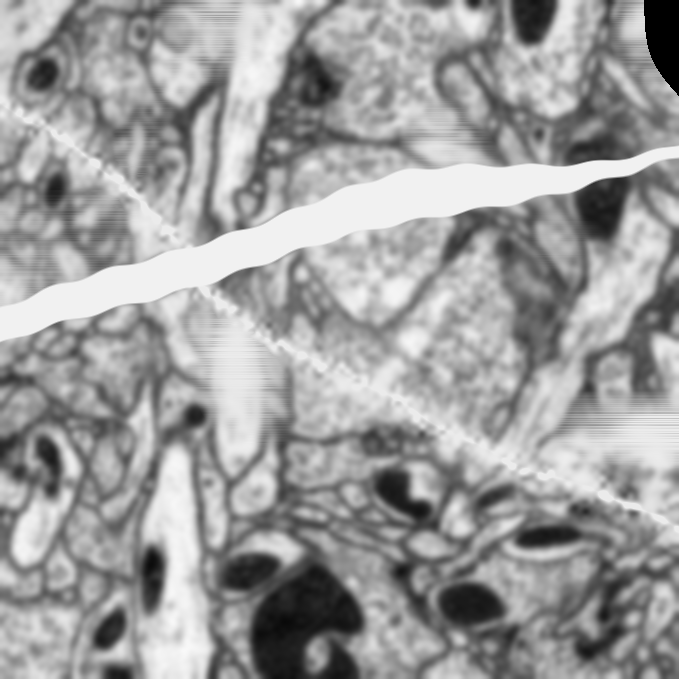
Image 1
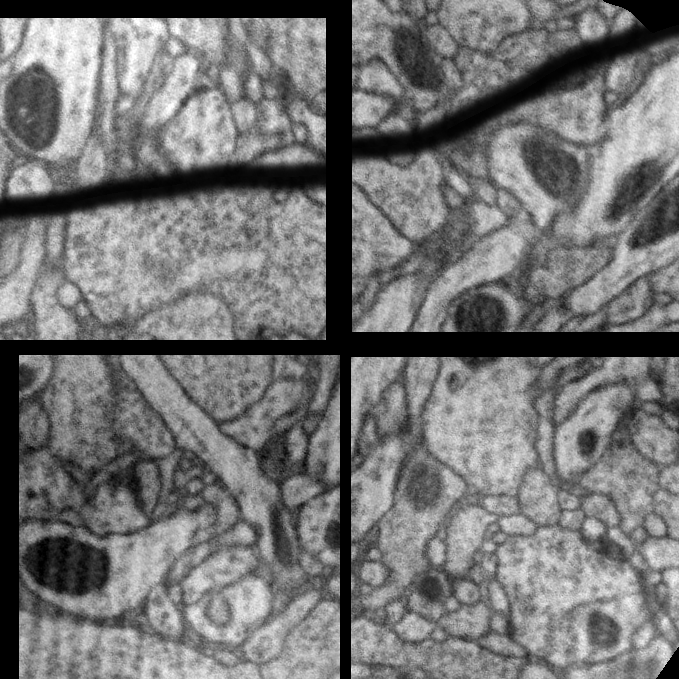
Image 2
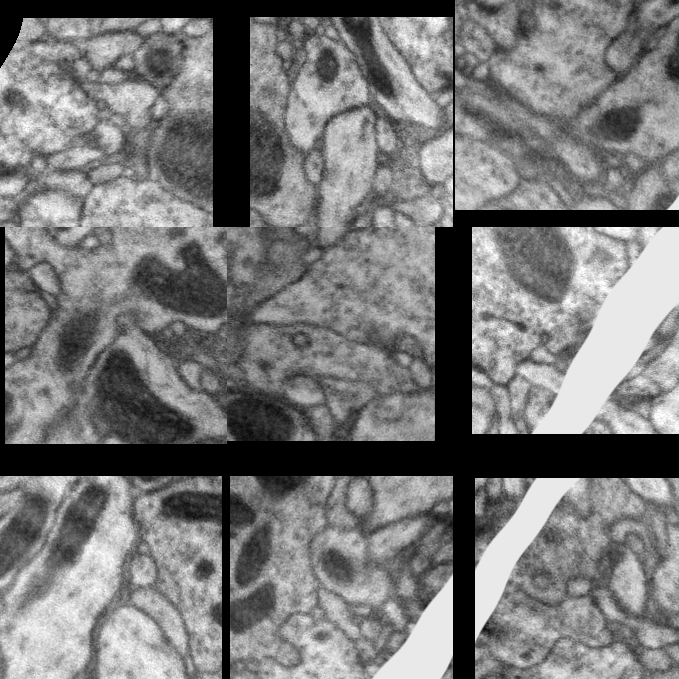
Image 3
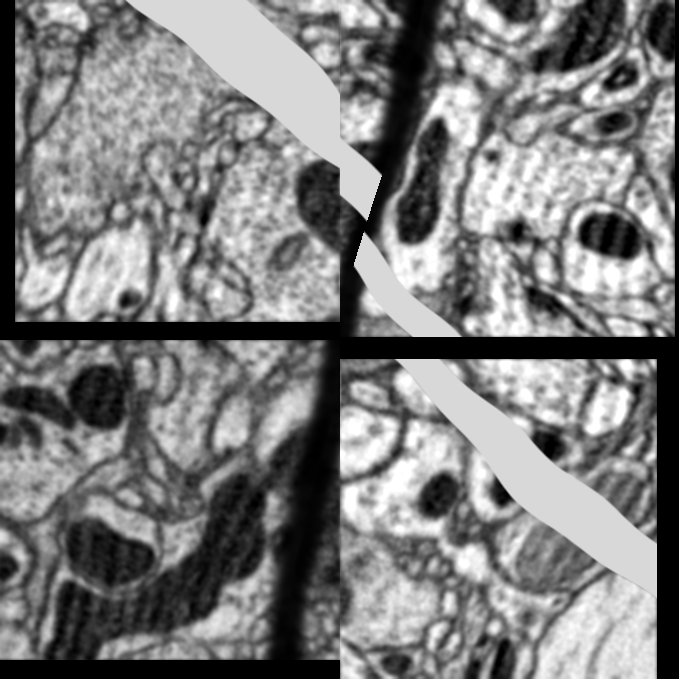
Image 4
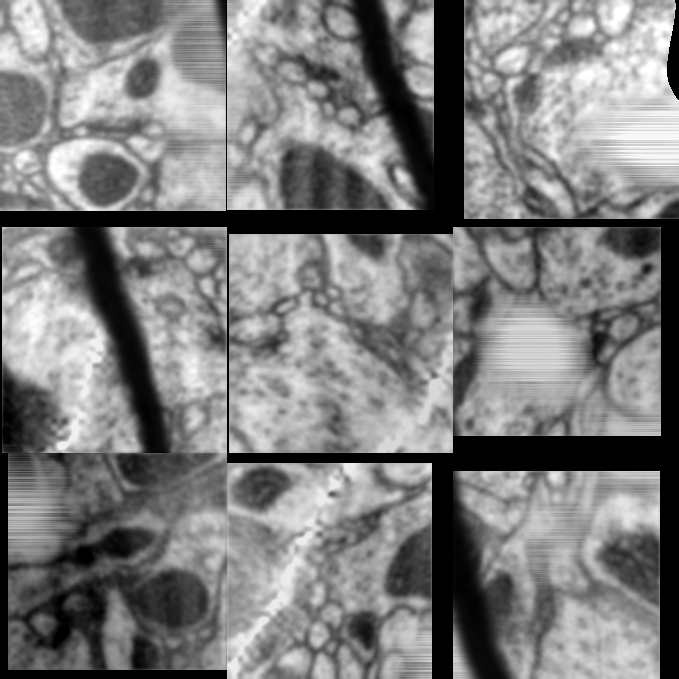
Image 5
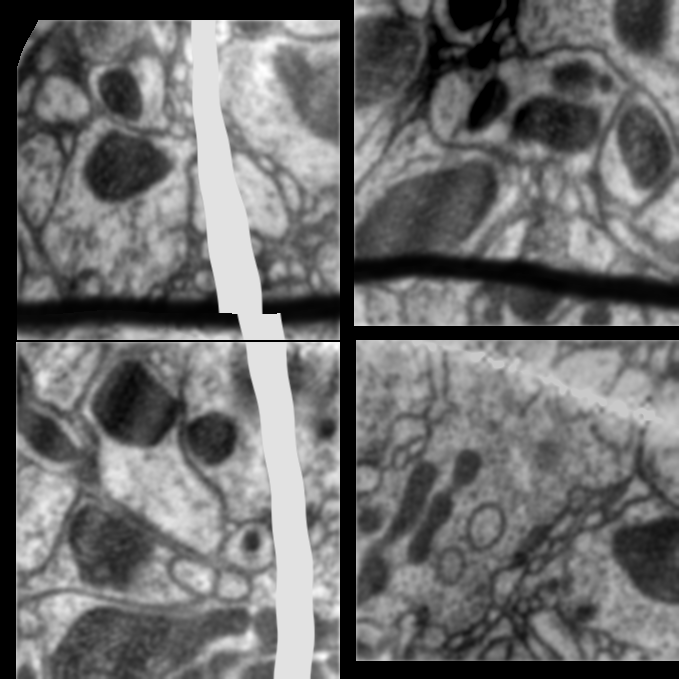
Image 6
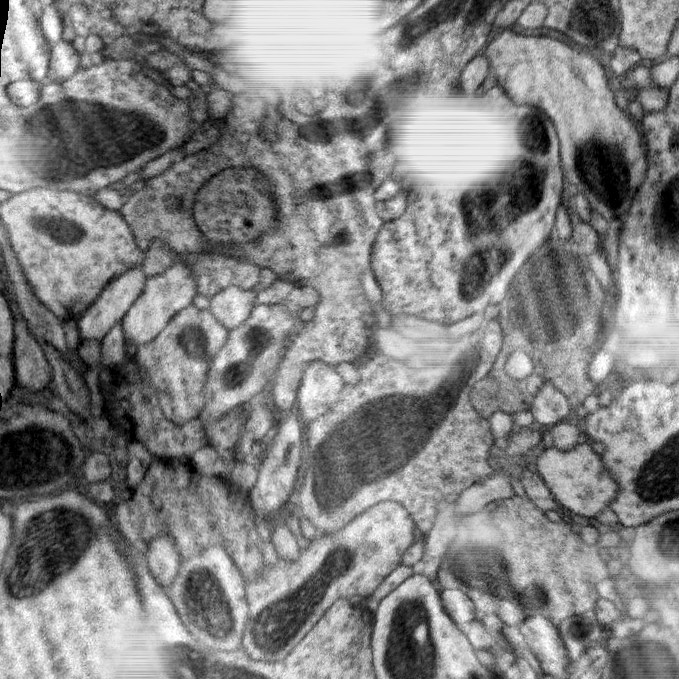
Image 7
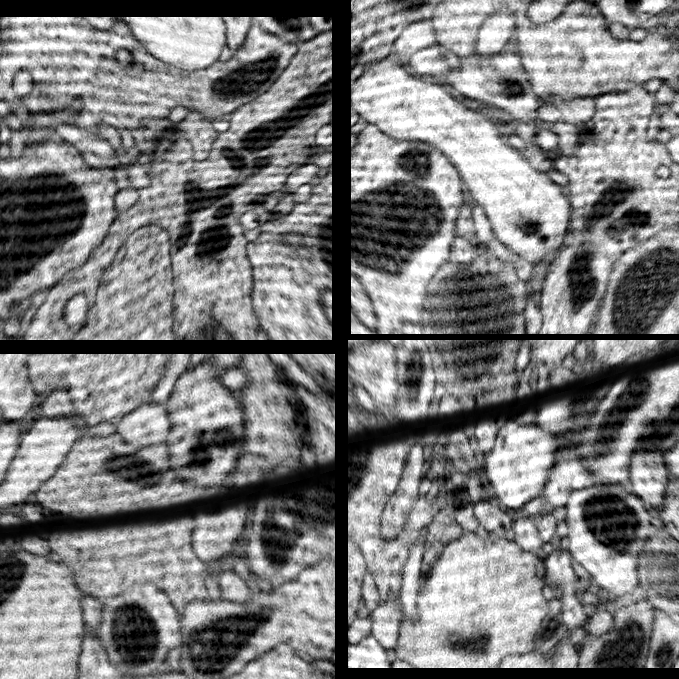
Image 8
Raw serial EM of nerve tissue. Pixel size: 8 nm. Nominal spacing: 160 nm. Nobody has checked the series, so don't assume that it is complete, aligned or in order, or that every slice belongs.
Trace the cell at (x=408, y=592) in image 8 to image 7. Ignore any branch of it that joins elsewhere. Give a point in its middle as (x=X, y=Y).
(x=499, y=489)

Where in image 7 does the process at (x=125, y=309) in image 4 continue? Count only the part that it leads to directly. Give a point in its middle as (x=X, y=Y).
(x=170, y=293)

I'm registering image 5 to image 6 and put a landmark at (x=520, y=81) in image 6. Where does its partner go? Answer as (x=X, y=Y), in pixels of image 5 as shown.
(x=195, y=101)

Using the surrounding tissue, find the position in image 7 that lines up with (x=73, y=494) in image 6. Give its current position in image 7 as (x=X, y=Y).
(x=623, y=38)

